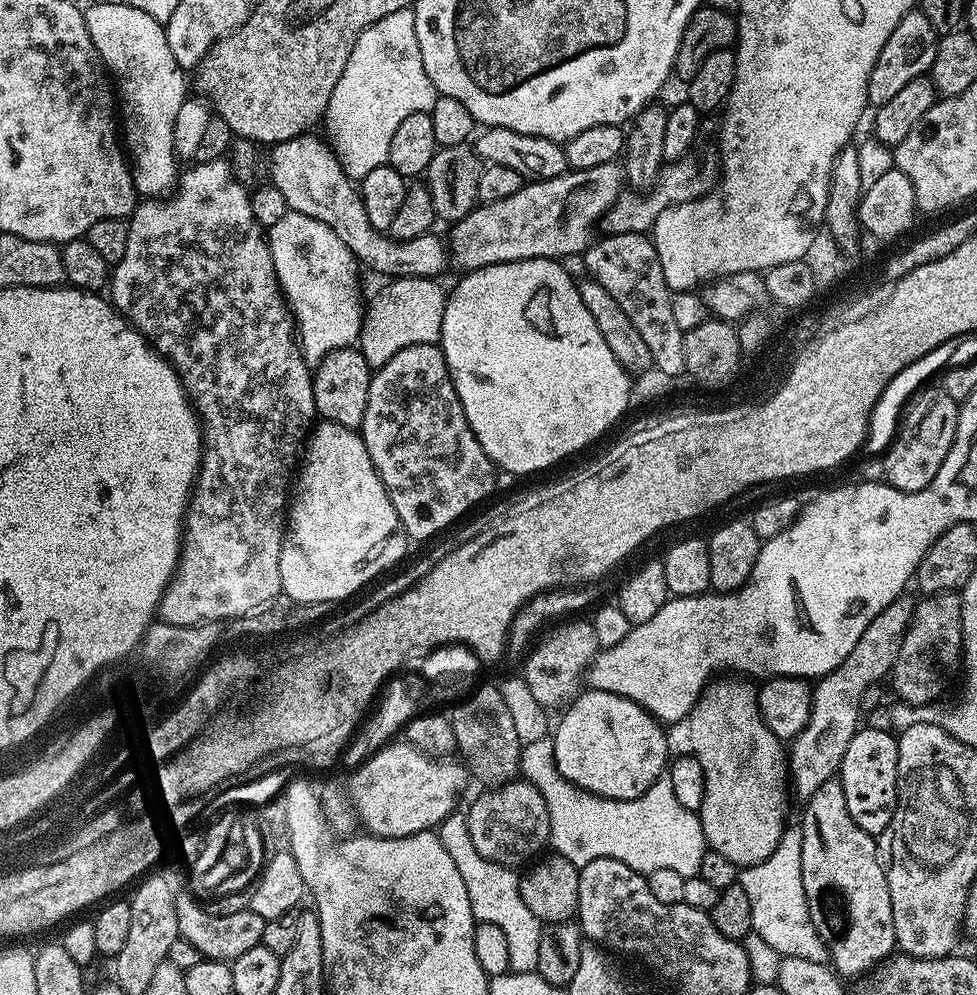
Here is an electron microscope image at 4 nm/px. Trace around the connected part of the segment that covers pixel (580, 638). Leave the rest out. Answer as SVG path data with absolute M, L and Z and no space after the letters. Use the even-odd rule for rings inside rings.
M584 618L561 623L555 630L549 631L527 653L526 659L523 661L525 664L522 675L526 686L530 686L531 692L534 693L534 702L538 702L545 710L563 709L580 695L582 677L587 673L588 665L592 663L598 651L594 638L594 626L587 619L580 619Z

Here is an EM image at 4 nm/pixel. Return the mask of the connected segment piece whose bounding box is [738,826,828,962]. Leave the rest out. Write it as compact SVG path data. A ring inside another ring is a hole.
M785 827L778 846L774 846L774 854L754 866L739 869L738 883L742 890L746 890L746 898L750 898L750 918L755 935L766 938L767 944L774 946L774 950L782 958L797 956L810 958L810 962L825 962L828 960L828 951L824 949L822 938L814 930L806 902L806 890L802 890L801 835L799 827Z

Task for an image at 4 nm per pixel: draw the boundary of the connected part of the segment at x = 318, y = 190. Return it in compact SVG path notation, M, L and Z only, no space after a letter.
M316 134L295 136L275 145L270 152L270 184L280 192L280 199L291 211L326 222L346 242L346 246L361 265L383 278L436 278L450 264L450 248L435 231L409 240L394 240L370 226L366 206L362 206L357 185L344 173L335 151Z

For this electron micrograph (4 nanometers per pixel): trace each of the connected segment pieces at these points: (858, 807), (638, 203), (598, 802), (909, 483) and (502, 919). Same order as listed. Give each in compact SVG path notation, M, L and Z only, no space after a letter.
M861 727L850 738L850 746L846 746L846 754L840 763L838 779L846 794L846 810L850 810L850 818L866 830L866 834L877 838L883 837L890 826L892 809L896 807L896 787L898 786L898 739L891 731L883 732L870 727Z
M715 143L702 144L685 154L681 160L665 163L660 169L658 178L652 183L652 187L647 189L646 194L621 195L620 199L613 204L612 209L604 215L603 227L608 227L605 229L611 234L626 234L627 232L648 234L651 233L654 222L658 214L662 214L662 210L670 210L670 206L675 204L707 196L716 187L722 175L722 165L717 145Z
M532 738L520 750L520 776L541 791L549 811L551 836L550 844L559 855L564 856L574 865L594 862L594 858L618 858L618 862L626 862L630 870L649 873L654 870L678 870L683 876L699 876L702 858L706 851L702 822L697 813L686 810L682 802L674 794L674 786L670 786L667 774L660 777L642 794L633 800L611 800L605 796L596 796L563 780L558 766L552 757L552 742L548 738Z
M925 387L915 397L914 403L903 413L902 423L895 435L895 439L883 453L885 466L884 480L899 492L917 492L922 490L938 474L942 462L946 462L946 454L950 454L950 446L955 442L960 431L960 404L950 394L944 392L943 387Z
M457 810L447 816L438 826L437 836L458 867L458 874L461 875L469 895L471 912L475 914L477 921L484 920L501 927L509 946L510 970L520 973L535 971L538 962L538 944L541 942L544 926L522 900L521 877L517 871L484 859L476 852L467 828L467 815L463 811Z

